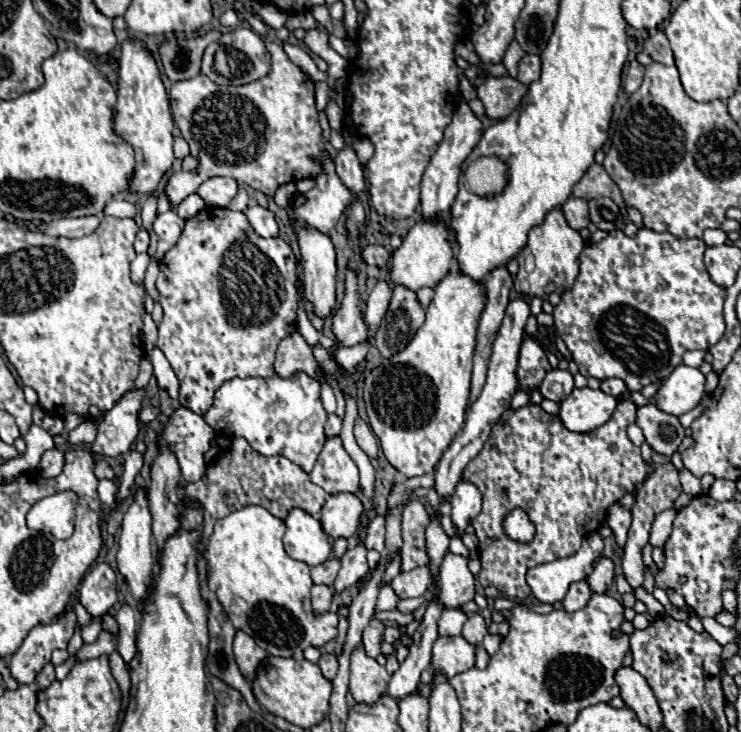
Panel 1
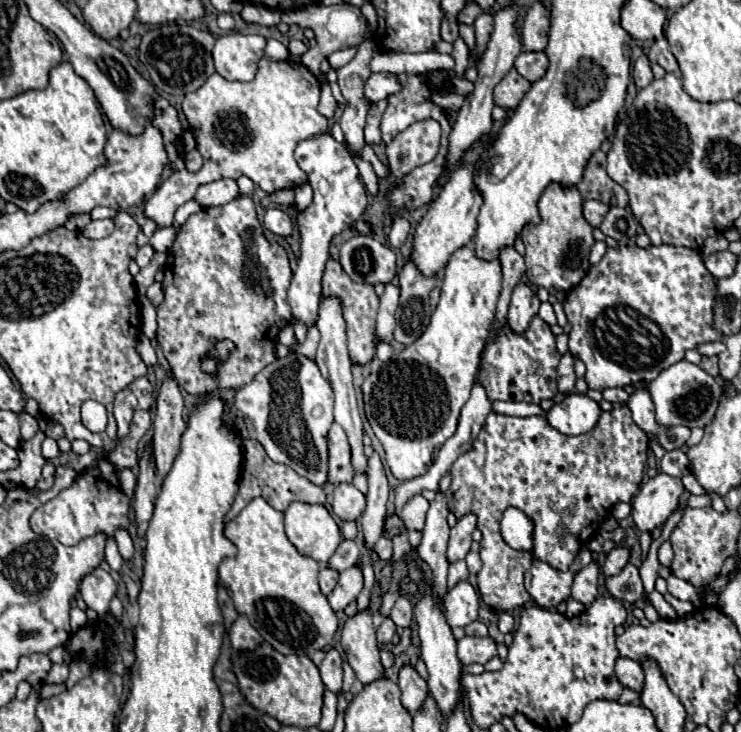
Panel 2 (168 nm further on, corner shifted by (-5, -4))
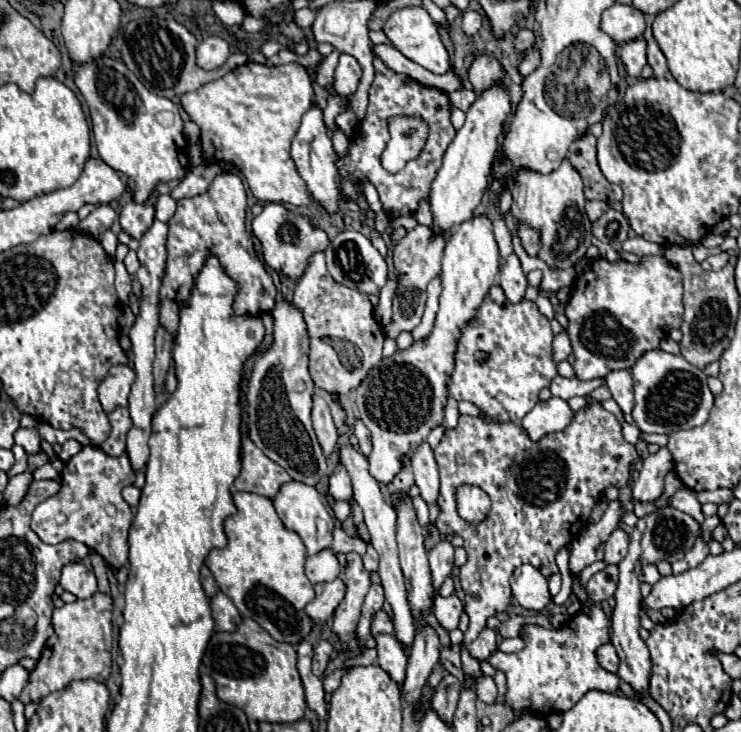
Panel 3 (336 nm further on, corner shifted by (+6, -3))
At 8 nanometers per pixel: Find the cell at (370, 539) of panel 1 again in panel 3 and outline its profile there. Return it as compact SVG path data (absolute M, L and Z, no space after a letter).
M369 543L367 545L367 553L363 555L363 565L367 571L377 571L377 565L379 565L379 557L377 557L377 551L373 549L373 545Z

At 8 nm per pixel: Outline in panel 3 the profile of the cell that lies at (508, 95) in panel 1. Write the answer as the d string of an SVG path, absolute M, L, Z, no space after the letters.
M475 55L475 61L469 67L467 75L477 95L481 95L485 89L489 89L495 83L505 81L503 65L495 57L489 57L489 55Z

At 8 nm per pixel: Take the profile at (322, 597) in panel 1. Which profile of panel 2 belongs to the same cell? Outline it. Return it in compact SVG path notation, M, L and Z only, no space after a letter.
M322 564L322 566L320 566L320 576L318 576L318 578L320 578L320 590L322 590L324 594L330 594L330 592L334 590L336 582L338 582L338 572L336 572L334 568Z

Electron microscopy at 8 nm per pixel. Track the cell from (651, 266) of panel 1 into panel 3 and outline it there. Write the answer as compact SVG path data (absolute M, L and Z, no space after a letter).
M645 255L639 263L629 263L619 259L617 263L609 263L599 257L589 263L589 267L575 279L571 299L565 307L565 315L569 319L567 335L573 345L573 369L577 379L589 381L597 377L605 377L613 369L629 369L637 363L641 353L649 349L659 349L661 339L669 335L671 329L681 327L683 321L683 281L681 271L667 261L663 255Z

